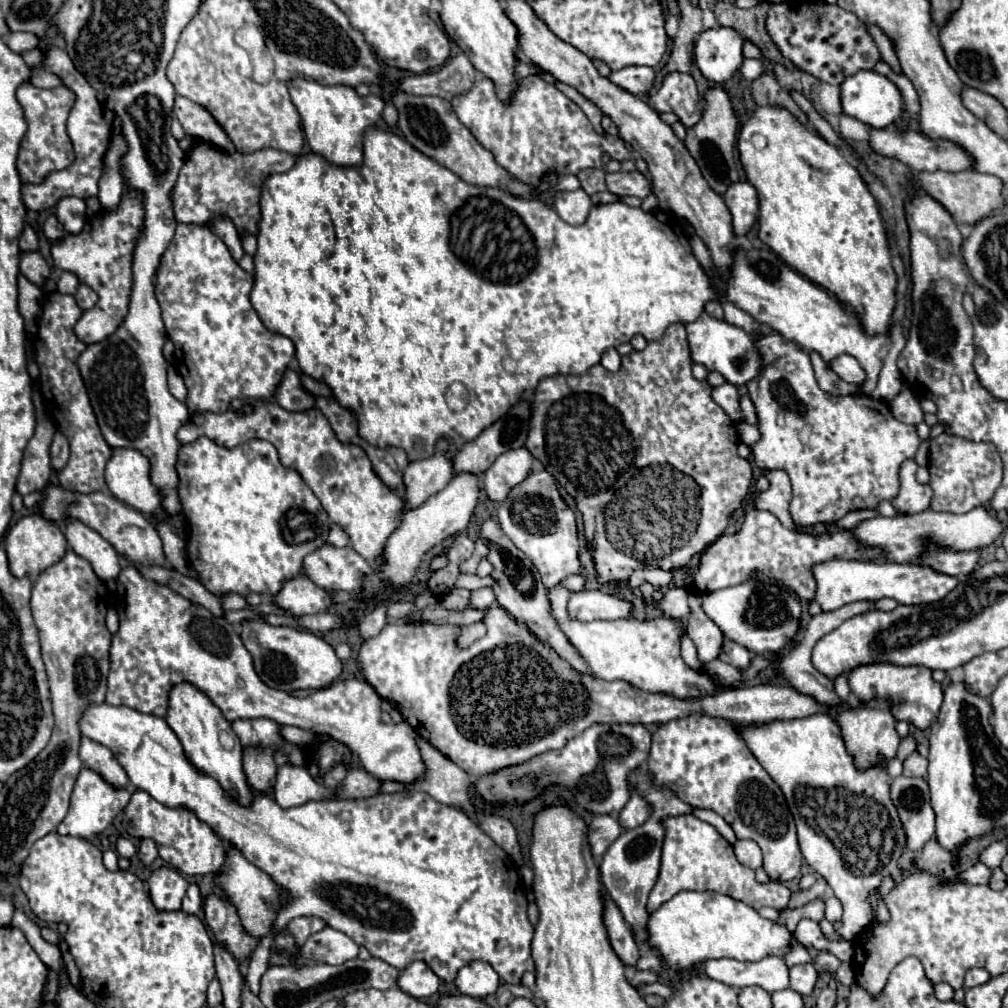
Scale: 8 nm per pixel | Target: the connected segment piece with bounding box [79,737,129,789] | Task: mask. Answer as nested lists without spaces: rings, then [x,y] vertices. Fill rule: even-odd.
[[[83,737],[79,757],[91,771],[99,773],[109,785],[113,785],[115,789],[127,789],[129,777],[127,777],[125,769],[121,767],[121,763],[117,761],[117,757],[111,749]]]

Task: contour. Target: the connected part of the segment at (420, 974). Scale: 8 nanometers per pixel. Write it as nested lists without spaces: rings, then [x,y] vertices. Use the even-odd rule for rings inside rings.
[[[413,961],[407,969],[401,971],[401,977],[397,979],[399,989],[415,999],[423,999],[437,993],[439,983],[439,977],[423,961]]]

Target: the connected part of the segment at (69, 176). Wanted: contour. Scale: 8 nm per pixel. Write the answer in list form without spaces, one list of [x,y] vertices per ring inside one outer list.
[[[49,47],[47,49],[47,59],[45,59],[45,69],[51,69],[55,75],[63,77],[63,85],[67,85],[75,95],[77,101],[69,113],[67,119],[67,133],[73,141],[73,149],[77,159],[63,171],[53,171],[47,175],[47,179],[39,185],[23,185],[23,203],[31,211],[45,211],[57,205],[59,199],[63,197],[79,197],[87,199],[97,195],[97,181],[101,177],[101,167],[103,167],[103,155],[109,145],[111,137],[111,121],[113,121],[113,111],[107,105],[101,105],[97,99],[97,91],[85,81],[85,77],[75,69],[71,59],[67,57],[65,49]]]

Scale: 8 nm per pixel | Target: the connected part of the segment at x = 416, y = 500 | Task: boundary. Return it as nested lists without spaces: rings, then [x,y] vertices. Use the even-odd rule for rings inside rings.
[[[439,441],[433,457],[409,463],[409,467],[403,473],[405,479],[403,511],[421,507],[429,497],[433,497],[433,493],[439,493],[441,489],[445,489],[445,485],[449,485],[449,481],[453,479],[453,465],[451,459],[445,457],[445,451],[447,443]]]

